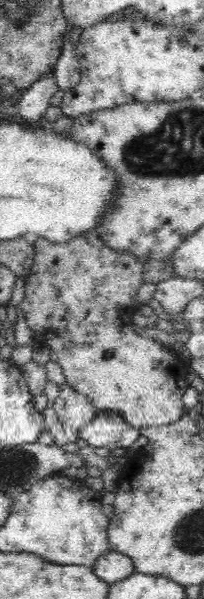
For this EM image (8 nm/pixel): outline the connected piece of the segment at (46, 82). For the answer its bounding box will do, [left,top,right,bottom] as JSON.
[19,76,58,127]

